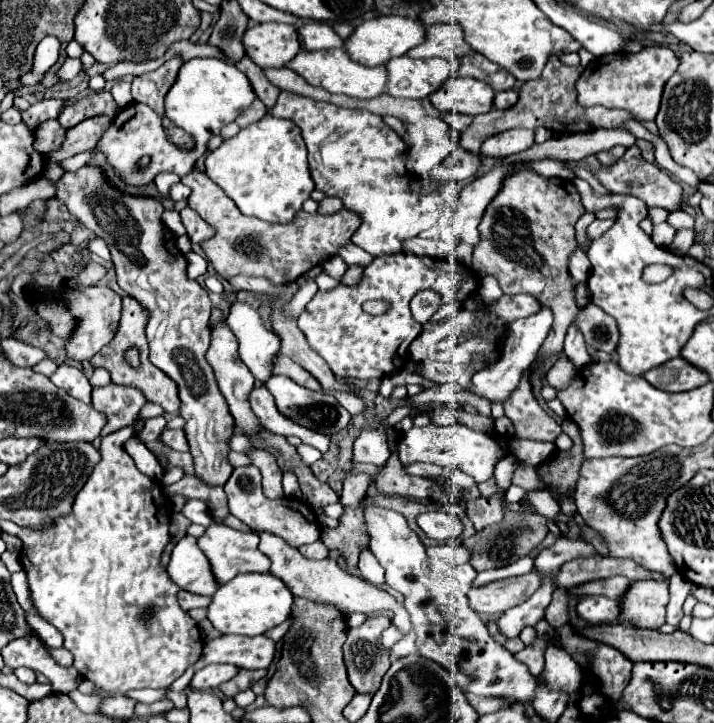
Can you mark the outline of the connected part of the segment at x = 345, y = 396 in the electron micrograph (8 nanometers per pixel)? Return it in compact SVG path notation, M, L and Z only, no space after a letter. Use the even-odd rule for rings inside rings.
M322 391L322 393L332 395L346 411L350 411L350 415L356 415L356 413L364 411L364 403L352 393L346 393L346 391Z

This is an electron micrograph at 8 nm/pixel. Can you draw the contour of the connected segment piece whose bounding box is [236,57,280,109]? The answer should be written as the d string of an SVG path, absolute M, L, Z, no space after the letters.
M244 57L236 67L248 77L248 81L250 81L256 97L258 97L268 109L272 109L272 107L276 105L276 99L278 99L278 95L280 95L280 89L274 87L274 85L264 77L262 69L260 69L258 65L254 65L248 57Z

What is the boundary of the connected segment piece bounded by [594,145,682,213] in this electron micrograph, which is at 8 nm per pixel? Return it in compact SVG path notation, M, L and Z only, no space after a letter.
M636 145L626 149L620 161L616 161L616 163L612 163L612 165L602 165L594 175L596 175L596 179L598 179L608 191L634 195L634 197L642 199L648 207L662 207L662 209L666 209L668 213L674 213L674 211L680 211L680 209L682 209L682 203L680 203L680 197L682 197L680 183L676 183L674 179L670 179L658 165L648 163L648 161L640 155L640 149Z

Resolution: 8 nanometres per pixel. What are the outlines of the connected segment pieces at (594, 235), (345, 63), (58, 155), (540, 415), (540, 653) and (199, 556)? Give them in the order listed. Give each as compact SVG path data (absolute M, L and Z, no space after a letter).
M610 219L610 221L594 221L594 223L590 223L588 225L588 229L586 229L586 237L590 239L590 241L594 241L594 239L598 239L600 235L604 235L608 229L610 229L610 225L614 223L614 219Z
M344 49L300 51L300 55L296 55L296 59L292 59L292 63L286 63L286 67L292 69L294 73L298 73L300 77L304 77L306 83L310 83L312 87L322 87L330 93L344 93L344 95L360 97L360 99L370 99L370 97L384 93L384 87L388 81L384 65L378 65L378 67L358 65L358 63L350 61L350 57Z
M92 117L88 121L78 123L76 127L68 129L62 147L46 155L48 161L60 163L72 155L92 151L96 147L96 141L100 139L100 135L110 127L110 123L112 123L112 119L108 119L108 117Z
M530 367L528 371L524 371L524 379L520 379L520 387L516 387L516 391L512 391L510 399L504 401L504 413L506 413L508 419L512 419L518 437L538 439L538 441L554 441L554 439L562 433L562 429L560 429L560 425L540 407L538 399L534 397L532 385L530 385L530 371L532 371L532 367Z
M536 639L534 645L530 645L528 649L518 652L516 659L520 659L520 663L524 663L528 667L528 671L532 671L532 675L540 675L544 669L544 651L546 651L546 641L544 639Z
M186 535L176 543L166 571L184 591L196 595L214 595L218 589L218 583L210 571L210 563L196 545L196 537Z

